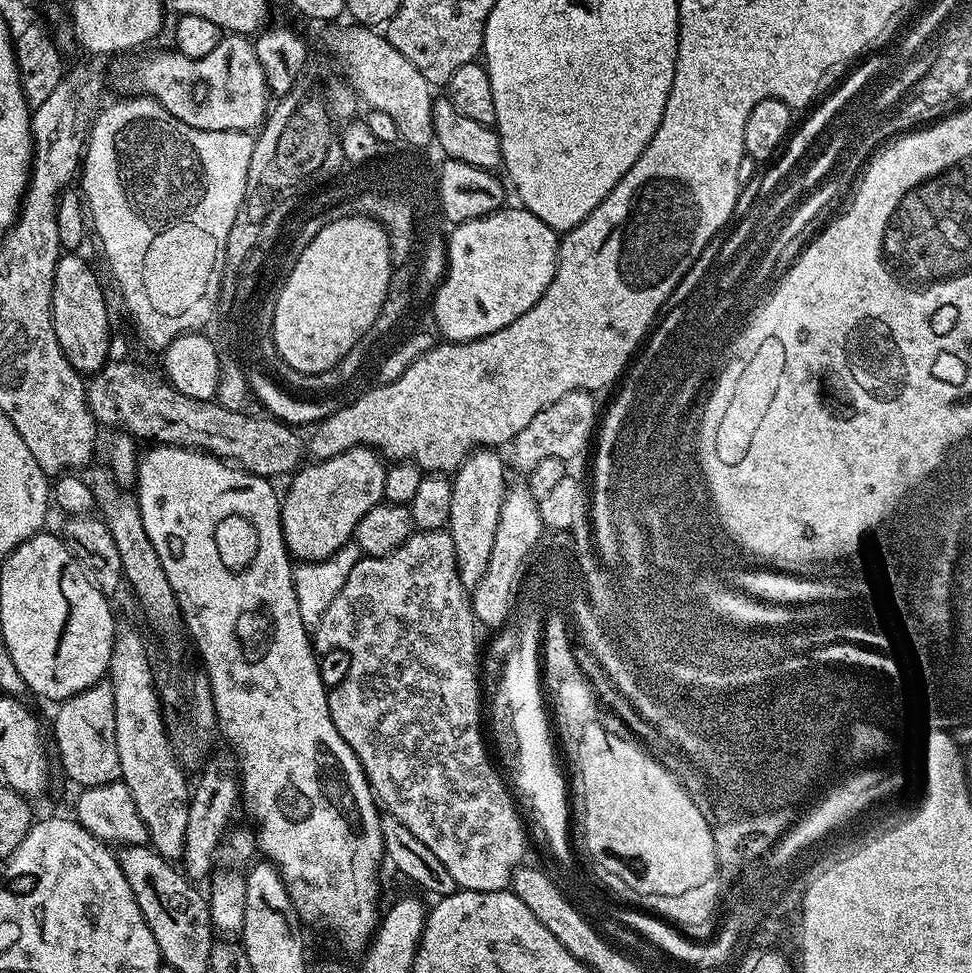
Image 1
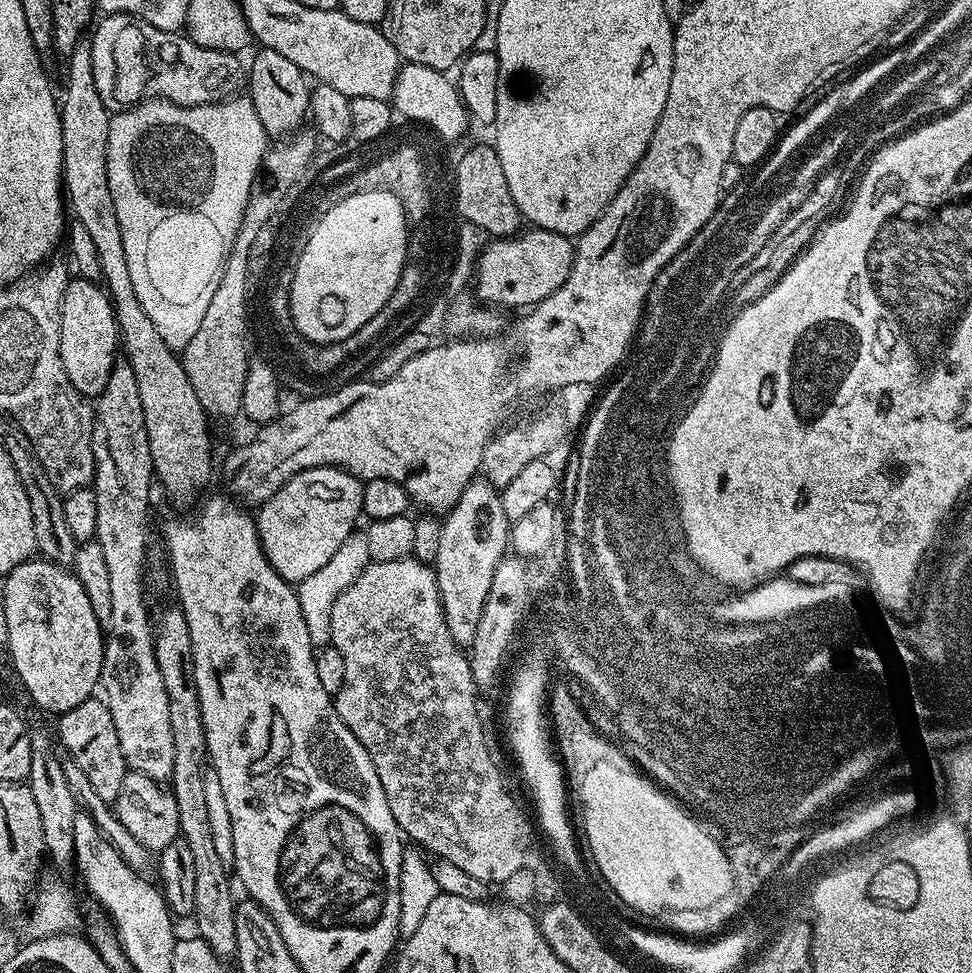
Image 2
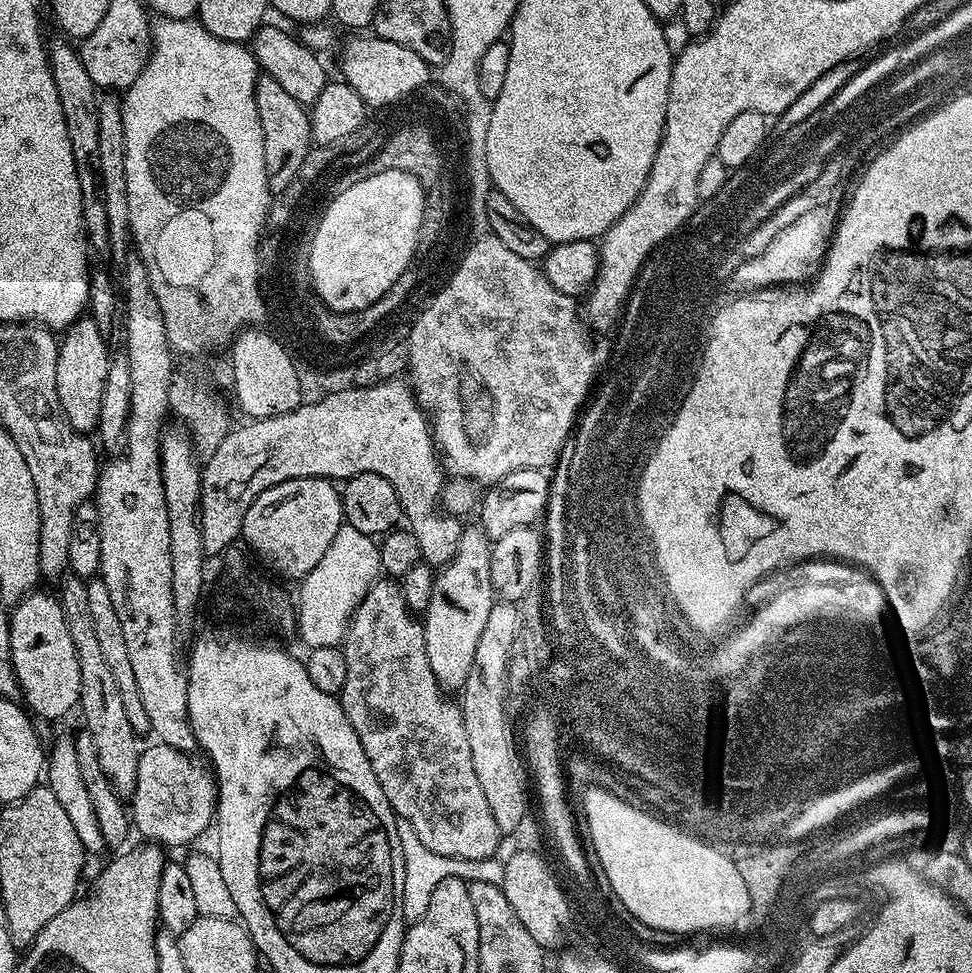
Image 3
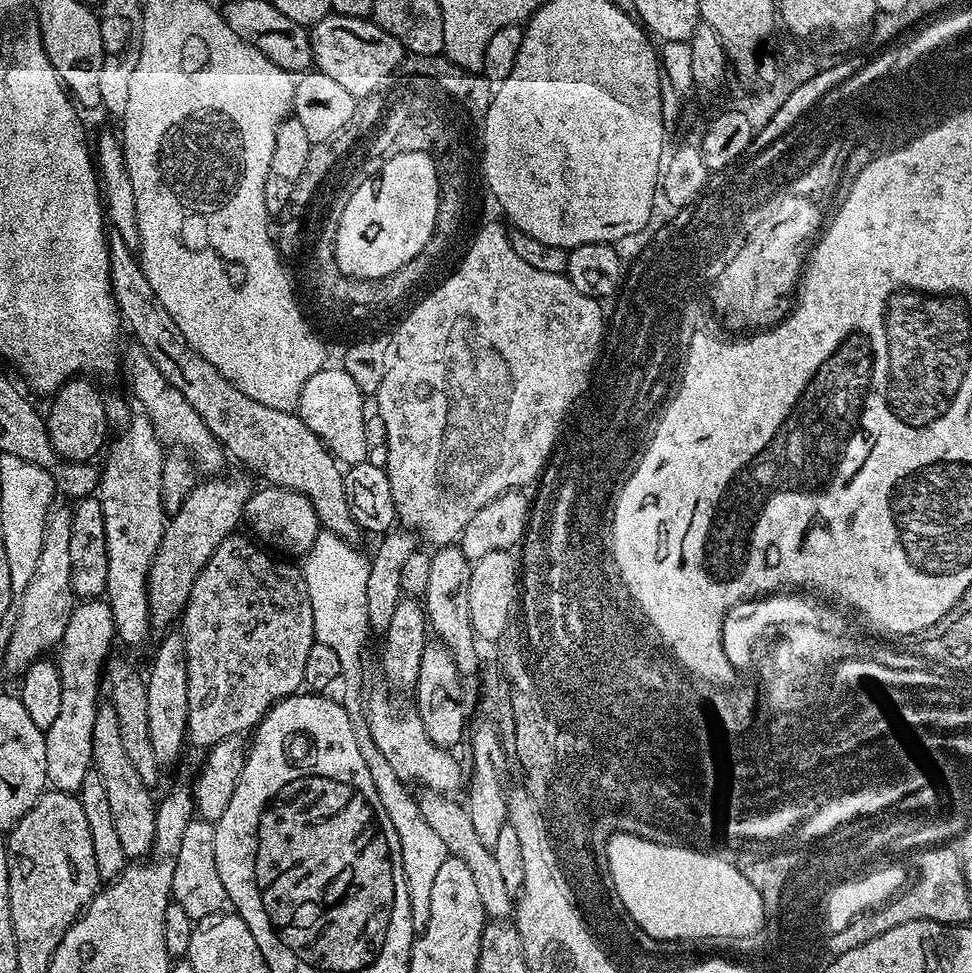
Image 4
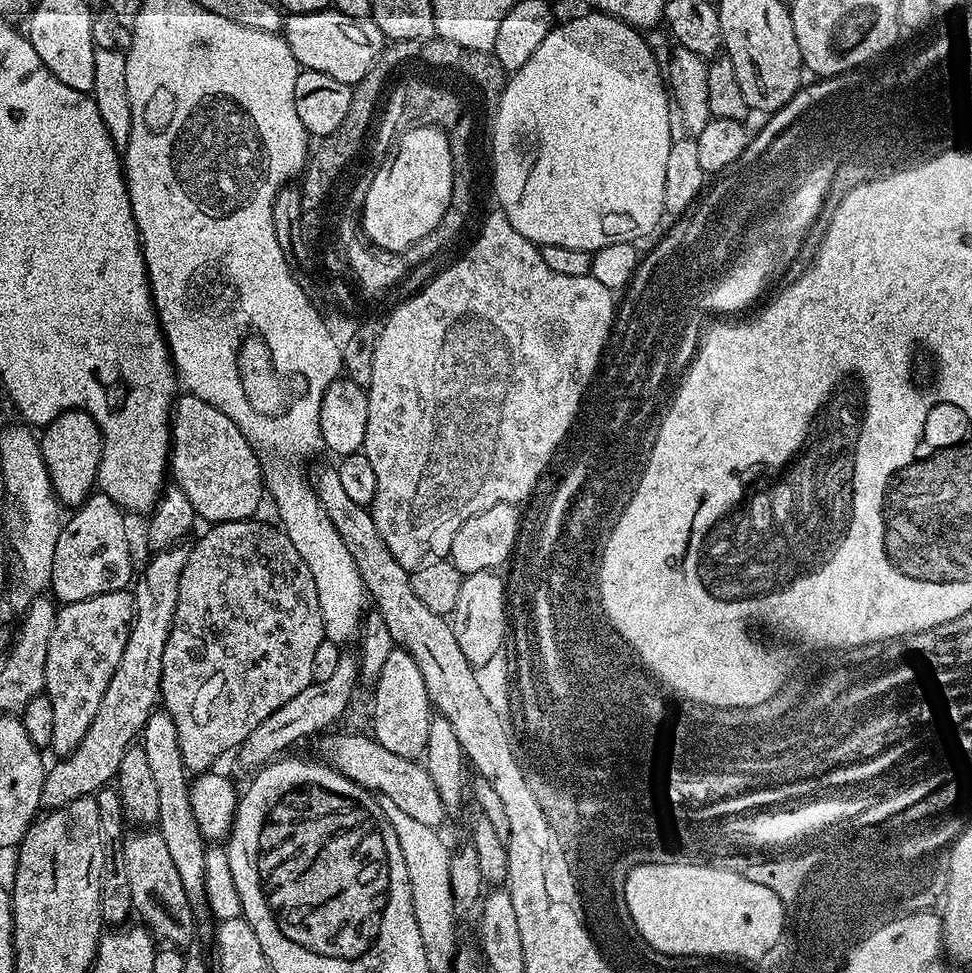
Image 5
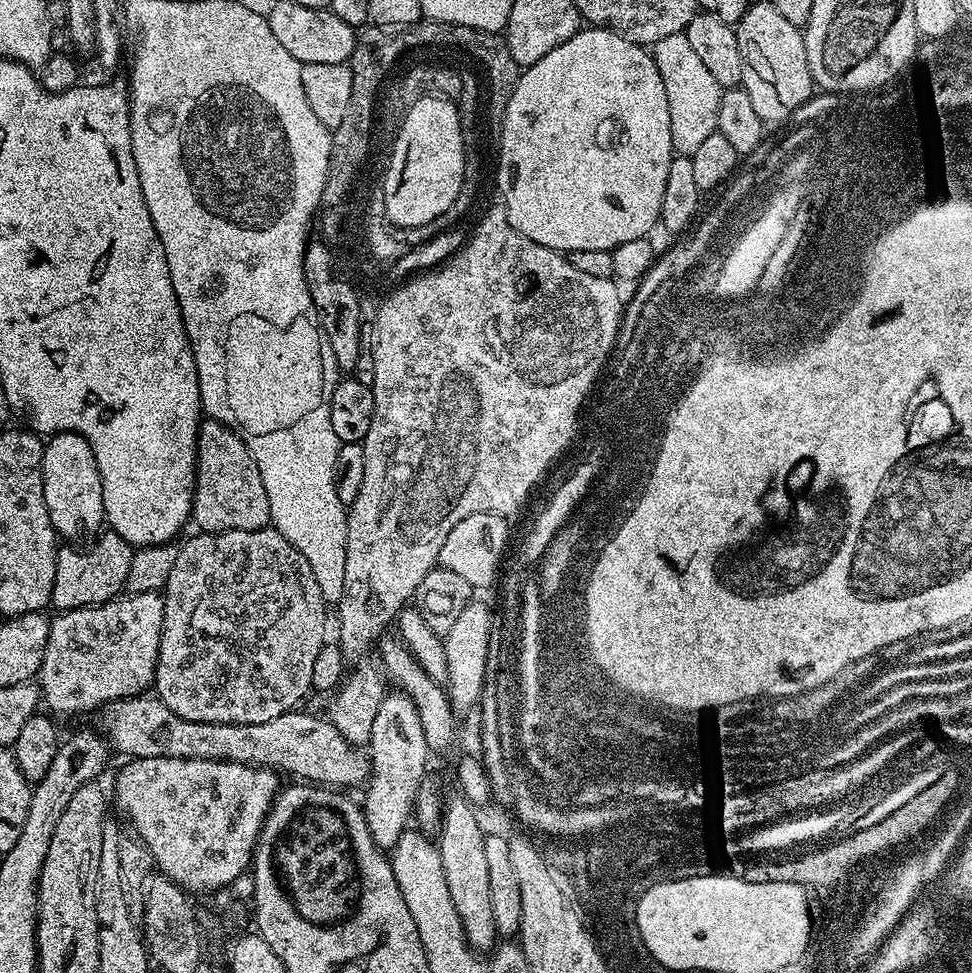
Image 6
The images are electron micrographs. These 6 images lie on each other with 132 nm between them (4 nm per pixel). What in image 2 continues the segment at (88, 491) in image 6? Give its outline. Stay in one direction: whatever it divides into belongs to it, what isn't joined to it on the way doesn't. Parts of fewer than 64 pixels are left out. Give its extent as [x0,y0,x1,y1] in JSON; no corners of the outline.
[60,278,118,398]

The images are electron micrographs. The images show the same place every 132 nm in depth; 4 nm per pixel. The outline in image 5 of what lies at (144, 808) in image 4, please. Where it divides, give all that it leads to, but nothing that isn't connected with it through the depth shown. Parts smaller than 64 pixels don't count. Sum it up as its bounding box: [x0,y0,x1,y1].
[123,828,195,948]

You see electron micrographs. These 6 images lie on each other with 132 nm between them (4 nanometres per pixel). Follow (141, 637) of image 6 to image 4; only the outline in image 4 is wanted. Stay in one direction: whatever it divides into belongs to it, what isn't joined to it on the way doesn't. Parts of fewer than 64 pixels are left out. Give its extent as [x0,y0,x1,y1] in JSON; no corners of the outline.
[44,598,116,793]

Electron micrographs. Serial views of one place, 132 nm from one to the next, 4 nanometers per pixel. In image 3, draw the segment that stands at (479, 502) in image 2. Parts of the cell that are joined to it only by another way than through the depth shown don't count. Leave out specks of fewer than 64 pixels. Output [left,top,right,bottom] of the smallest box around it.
[422,527,494,689]

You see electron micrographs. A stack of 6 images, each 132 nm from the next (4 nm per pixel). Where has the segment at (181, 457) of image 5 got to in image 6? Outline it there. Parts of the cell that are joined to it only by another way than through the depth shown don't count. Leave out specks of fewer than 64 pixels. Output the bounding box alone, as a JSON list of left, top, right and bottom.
[191,418,270,532]

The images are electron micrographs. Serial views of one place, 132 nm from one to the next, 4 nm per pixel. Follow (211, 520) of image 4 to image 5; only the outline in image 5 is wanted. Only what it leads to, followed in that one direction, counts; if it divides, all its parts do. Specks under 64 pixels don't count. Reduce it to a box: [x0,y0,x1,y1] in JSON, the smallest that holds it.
[39,544,189,809]

